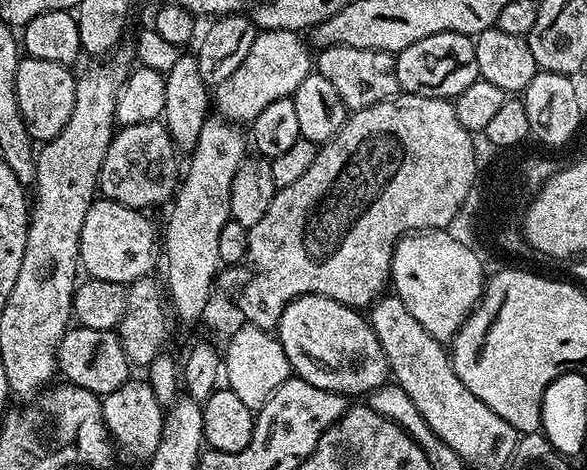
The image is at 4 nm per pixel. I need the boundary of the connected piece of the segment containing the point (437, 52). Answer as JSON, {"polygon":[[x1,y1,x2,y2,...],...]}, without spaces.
{"polygon":[[454,30,423,36,423,40,415,40,415,44,407,44,407,48,396,51,395,76,401,94,456,100,481,76,479,60,475,60,475,41,470,35]]}

